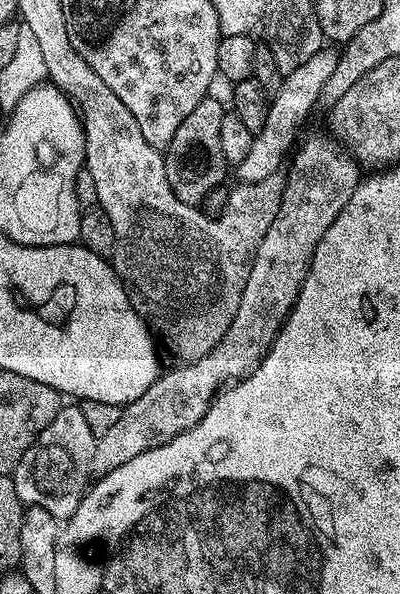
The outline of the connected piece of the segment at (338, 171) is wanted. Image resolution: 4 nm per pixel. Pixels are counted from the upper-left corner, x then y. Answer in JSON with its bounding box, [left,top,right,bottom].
[89,135,361,477]

